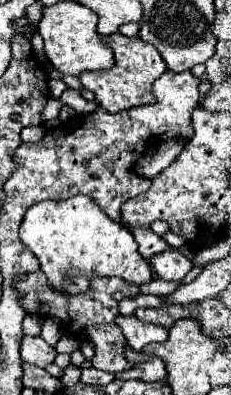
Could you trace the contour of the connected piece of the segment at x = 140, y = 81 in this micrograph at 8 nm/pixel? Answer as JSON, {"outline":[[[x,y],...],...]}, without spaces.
{"outline":[[[113,33],[109,37],[101,35],[101,41],[111,47],[111,51],[115,55],[115,65],[113,65],[113,69],[107,69],[107,71],[81,73],[79,75],[81,85],[85,89],[93,91],[97,103],[103,109],[107,109],[109,113],[119,113],[119,111],[129,109],[129,107],[153,103],[155,97],[151,93],[151,85],[155,79],[159,79],[167,71],[167,65],[161,59],[159,51],[153,45],[143,43],[139,37],[125,37],[121,33]]]}

